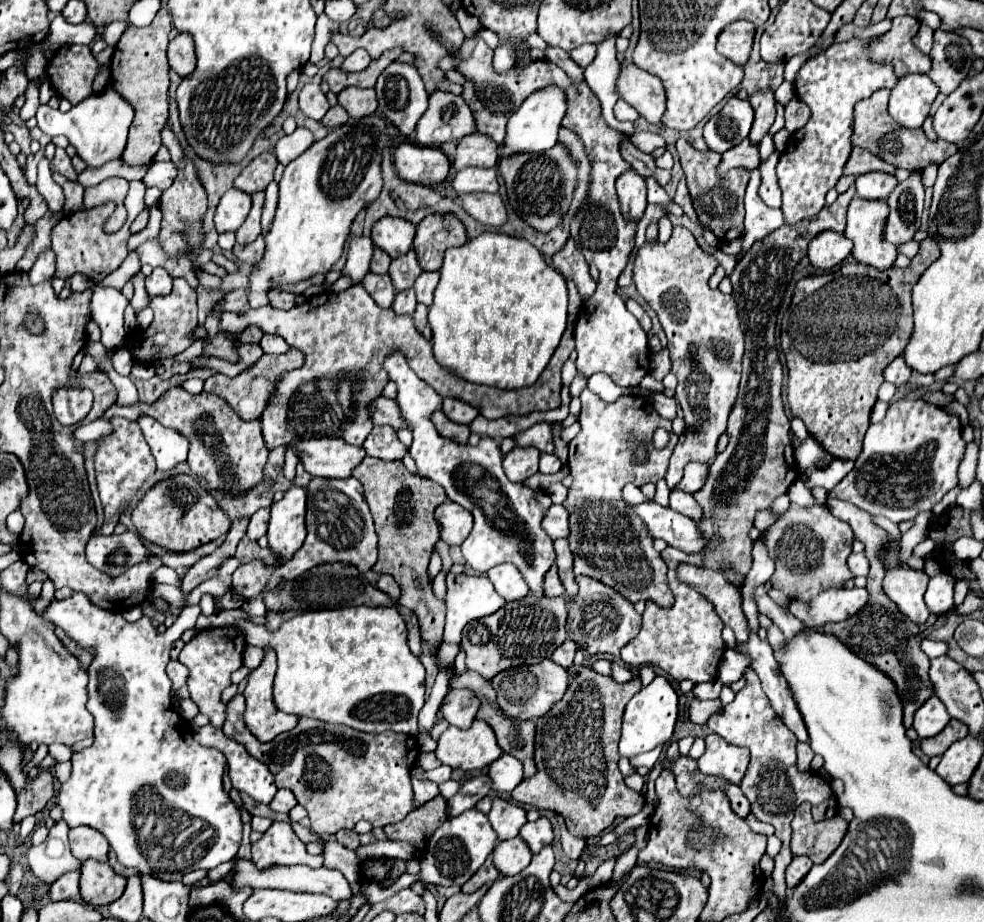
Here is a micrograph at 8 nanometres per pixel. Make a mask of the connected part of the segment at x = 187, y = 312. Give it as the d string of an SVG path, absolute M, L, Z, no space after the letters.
M174 279L174 289L166 297L156 297L150 301L150 307L154 309L154 321L150 329L140 333L140 341L150 343L150 353L162 351L164 355L178 355L184 349L192 345L192 331L198 325L196 319L196 289L190 287L184 279Z

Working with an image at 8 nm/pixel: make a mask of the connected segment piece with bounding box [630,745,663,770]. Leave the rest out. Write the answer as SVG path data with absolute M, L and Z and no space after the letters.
M663 745L657 746L655 749L649 752L646 752L631 758L630 763L635 768L646 767L651 770L652 767L654 767L655 763L658 761L661 755L662 749L663 749Z

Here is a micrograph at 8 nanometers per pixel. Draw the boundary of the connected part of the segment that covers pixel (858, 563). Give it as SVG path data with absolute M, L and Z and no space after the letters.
M852 553L848 557L848 567L854 575L868 575L870 569L870 561L866 557L866 553Z

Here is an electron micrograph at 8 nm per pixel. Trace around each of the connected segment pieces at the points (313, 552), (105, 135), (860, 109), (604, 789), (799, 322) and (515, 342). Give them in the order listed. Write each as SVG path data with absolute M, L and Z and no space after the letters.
M314 477L308 483L308 501L306 501L306 529L308 537L302 545L302 549L286 561L282 567L278 567L272 573L272 579L268 583L268 591L282 585L284 581L294 581L302 573L310 571L312 567L318 567L322 563L346 563L354 565L362 575L376 563L376 531L374 521L368 509L368 503L364 499L362 485L354 477L346 479L320 479Z
M108 85L104 93L90 95L88 99L72 107L68 113L60 113L58 109L50 109L48 105L40 105L36 111L36 119L38 127L50 137L64 135L88 167L102 167L106 161L122 155L130 123L134 121L134 109L118 95L118 91L114 91L112 85Z
M880 89L872 97L862 99L856 105L856 109L854 109L854 135L852 135L852 143L856 147L868 149L870 153L878 155L886 163L892 163L894 167L908 169L908 171L926 169L930 163L940 165L950 155L954 155L954 151L958 151L958 147L954 143L946 143L942 139L930 141L922 129L906 129L906 127L900 127L898 123L894 123L894 119L888 115L888 95L890 95L890 89Z
M580 667L564 697L536 721L536 773L512 791L512 799L562 815L568 831L580 839L598 837L618 817L642 811L644 795L628 789L618 769L622 713L628 699L640 689L638 677L628 683L616 683L612 677L604 677L590 667Z
M926 239L920 243L918 255L906 269L892 267L888 271L876 271L862 263L846 263L832 273L804 277L796 283L780 331L780 347L788 367L786 401L792 417L802 419L808 433L814 435L814 439L818 439L818 443L822 443L822 447L826 447L836 459L854 461L860 455L862 439L870 425L870 411L876 403L878 387L884 383L882 371L902 355L912 337L912 287L938 255L938 243Z
M482 233L462 247L446 249L440 283L428 311L428 323L434 333L434 357L438 363L460 379L498 389L534 385L562 339L566 317L568 291L564 277L542 259L534 245L504 233Z

